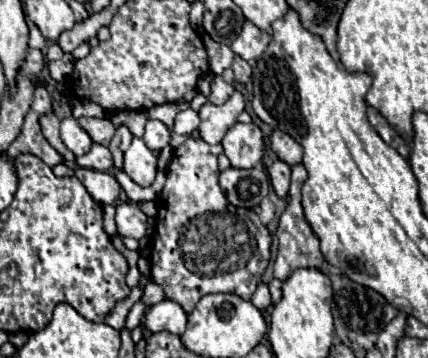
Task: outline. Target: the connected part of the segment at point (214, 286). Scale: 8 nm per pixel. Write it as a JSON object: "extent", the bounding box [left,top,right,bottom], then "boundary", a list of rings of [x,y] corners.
{"extent":[149,138,269,314],"boundary":[[[187,138],[175,148],[165,188],[155,200],[157,216],[149,246],[151,280],[187,314],[199,298],[213,292],[231,292],[249,300],[269,262],[269,230],[253,210],[231,208],[219,188],[217,156],[221,152],[221,144],[211,146],[199,138]]]}

